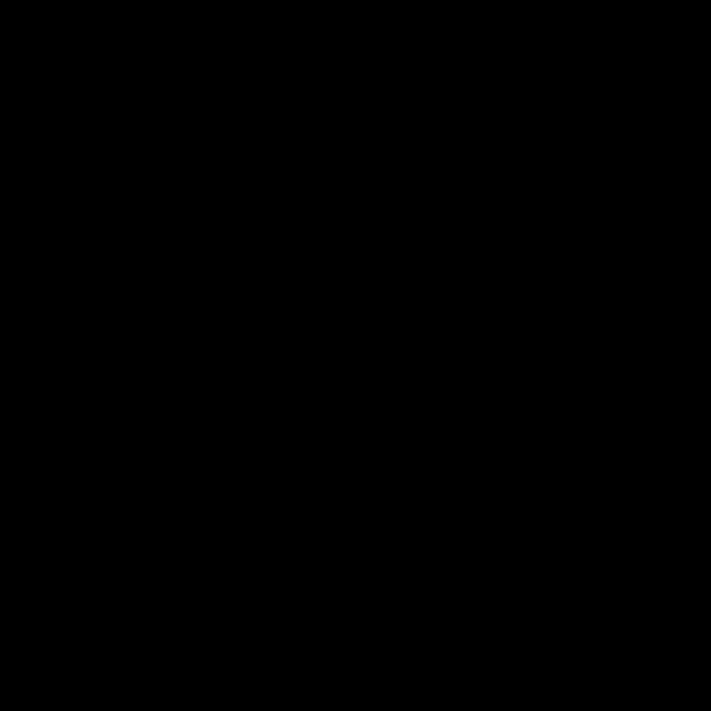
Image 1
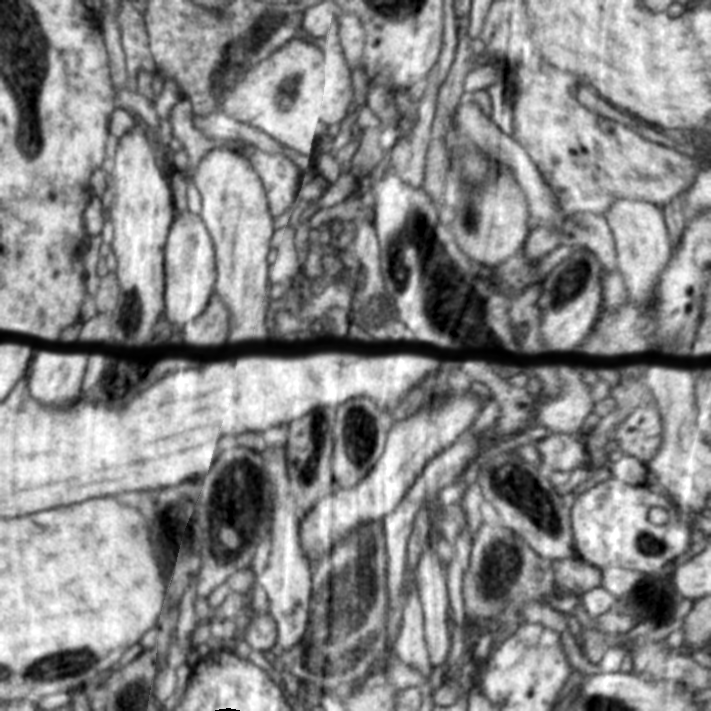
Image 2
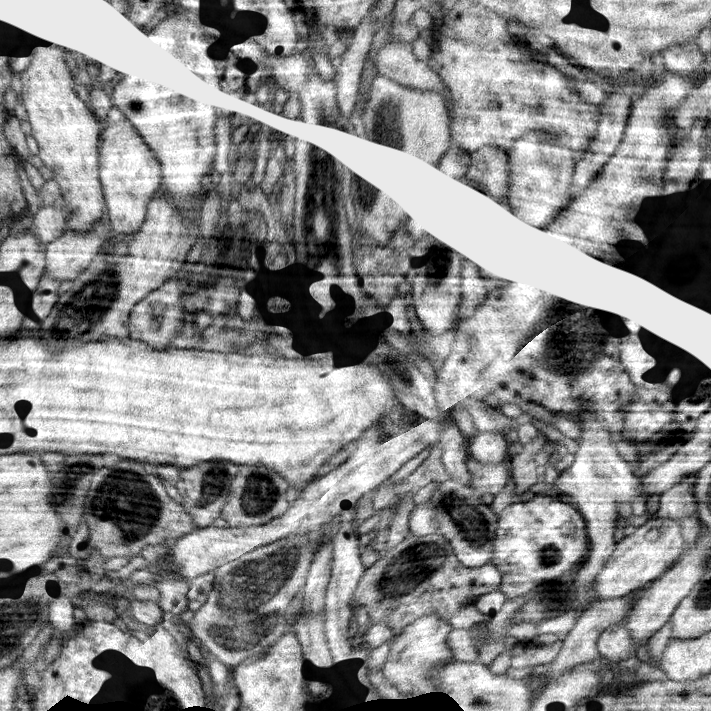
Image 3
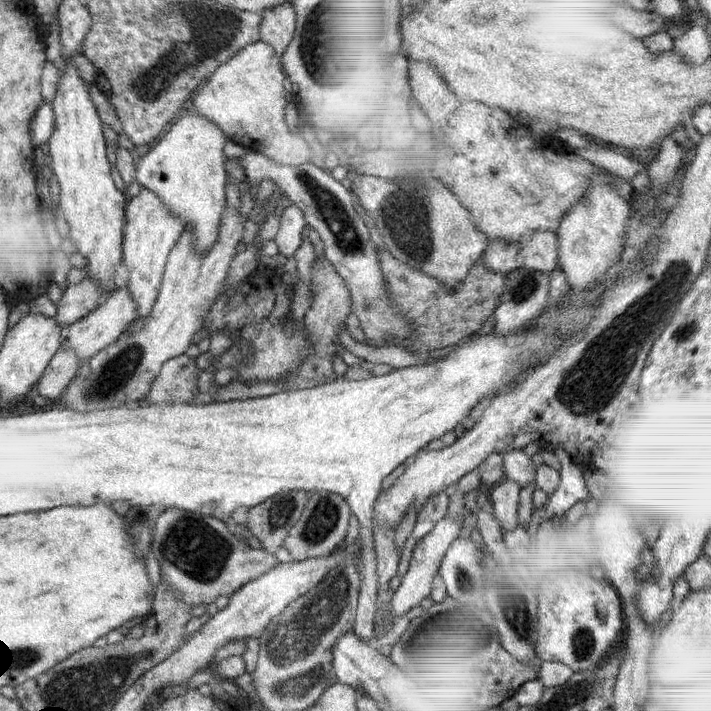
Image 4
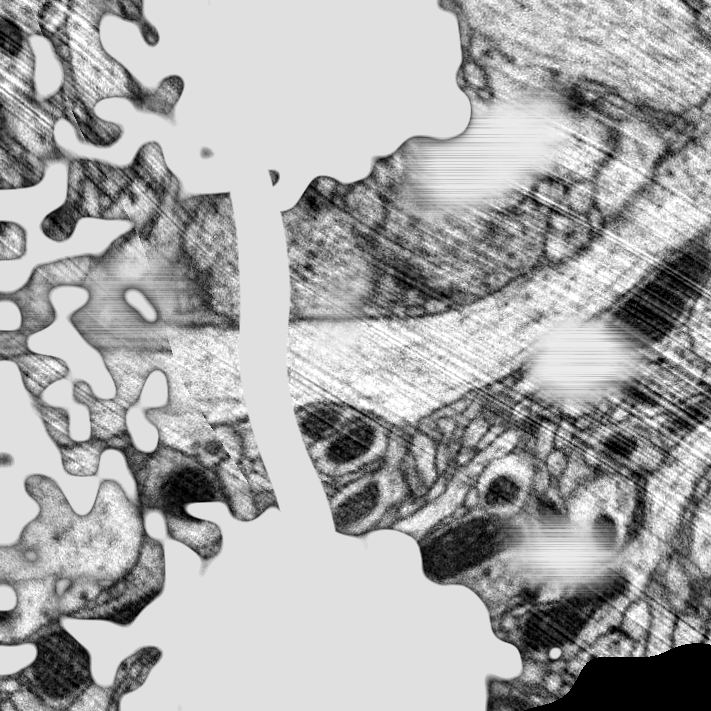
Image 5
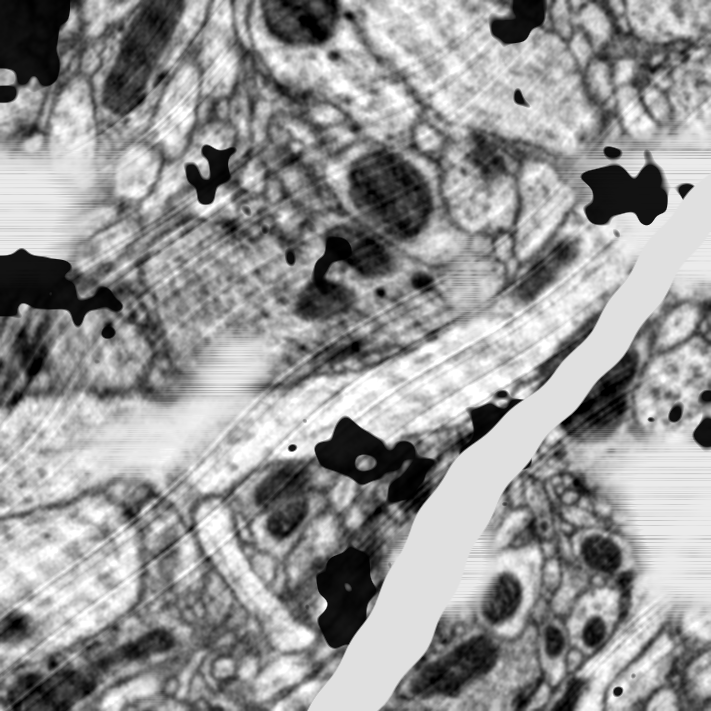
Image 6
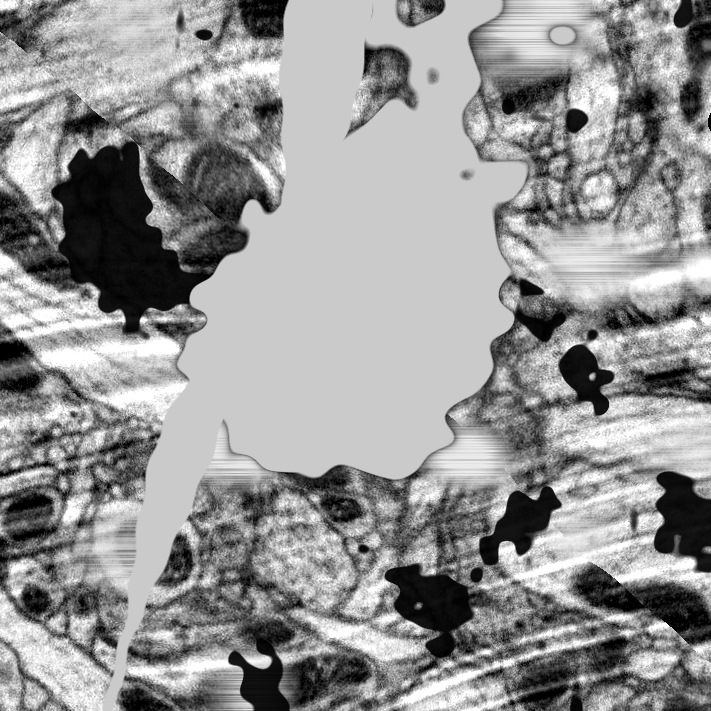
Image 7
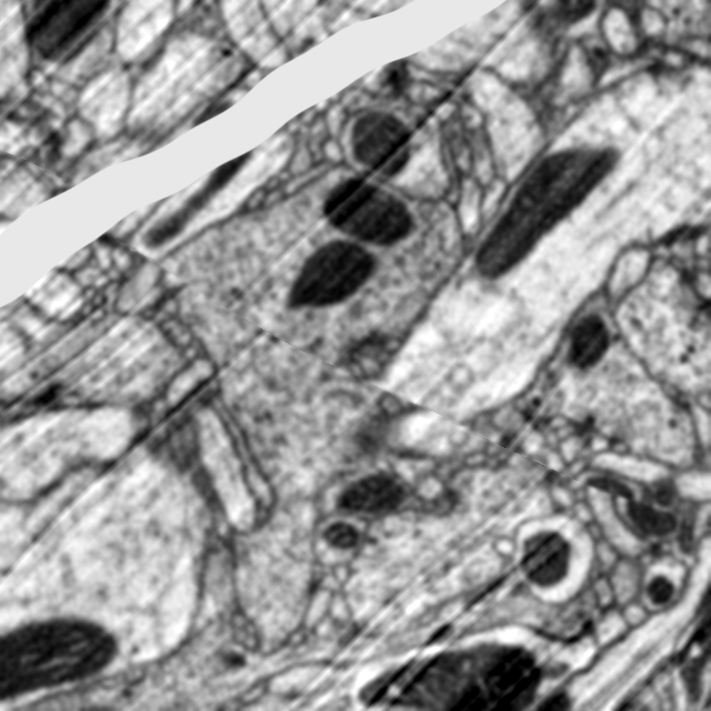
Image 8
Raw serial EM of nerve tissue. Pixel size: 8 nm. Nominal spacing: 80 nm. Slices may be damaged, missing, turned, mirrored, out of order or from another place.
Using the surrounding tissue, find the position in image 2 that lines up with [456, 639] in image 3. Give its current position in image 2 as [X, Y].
[559, 650]

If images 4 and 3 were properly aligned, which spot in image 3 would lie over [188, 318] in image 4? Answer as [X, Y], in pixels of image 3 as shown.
[165, 250]

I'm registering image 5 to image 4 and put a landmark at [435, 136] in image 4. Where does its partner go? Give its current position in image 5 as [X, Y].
[488, 90]

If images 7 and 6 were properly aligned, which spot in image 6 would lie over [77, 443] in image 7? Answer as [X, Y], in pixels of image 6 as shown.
[547, 485]

